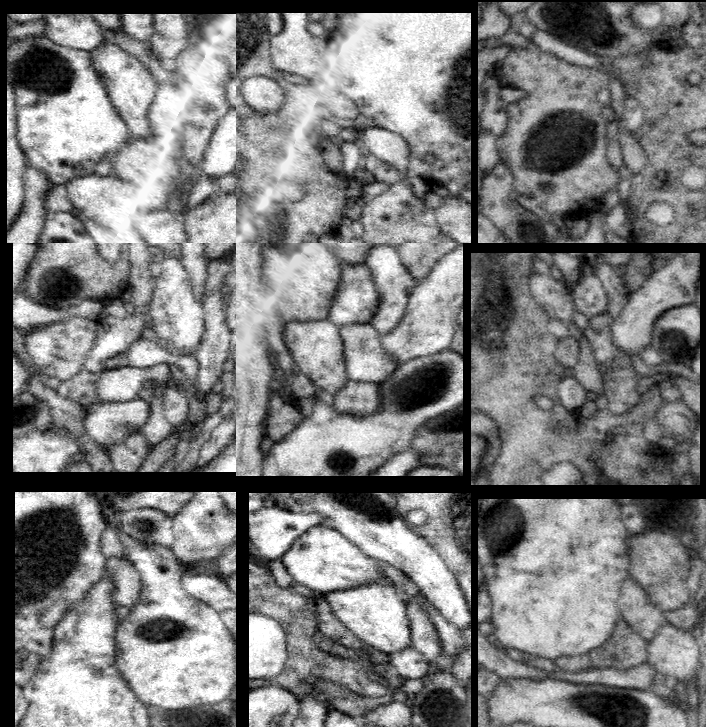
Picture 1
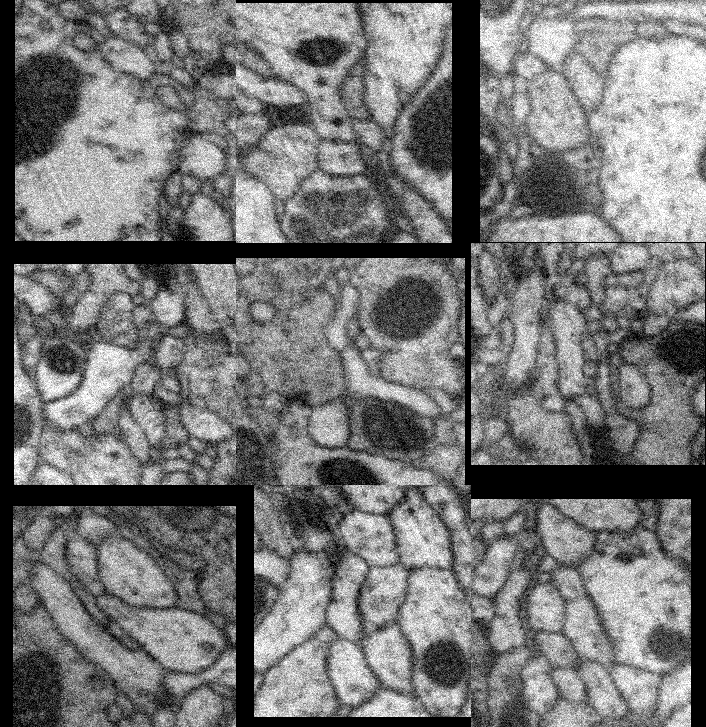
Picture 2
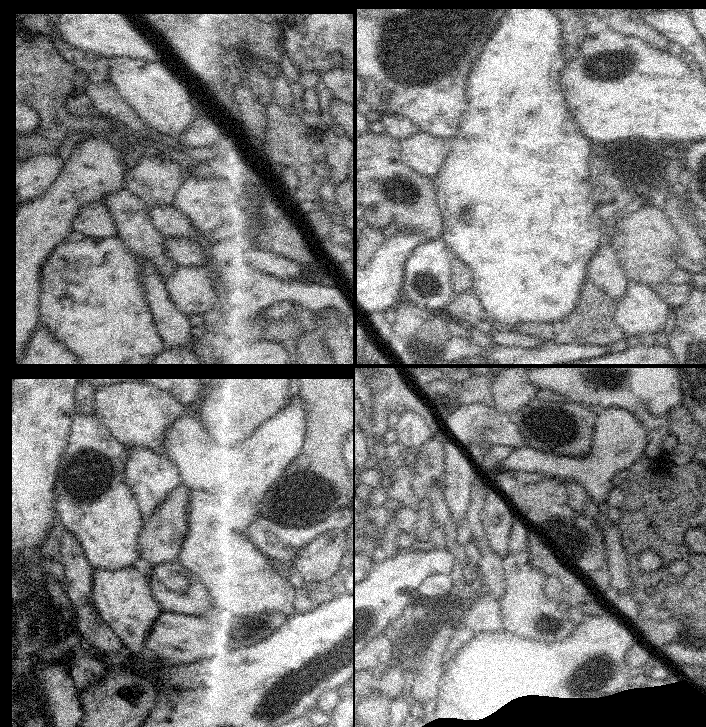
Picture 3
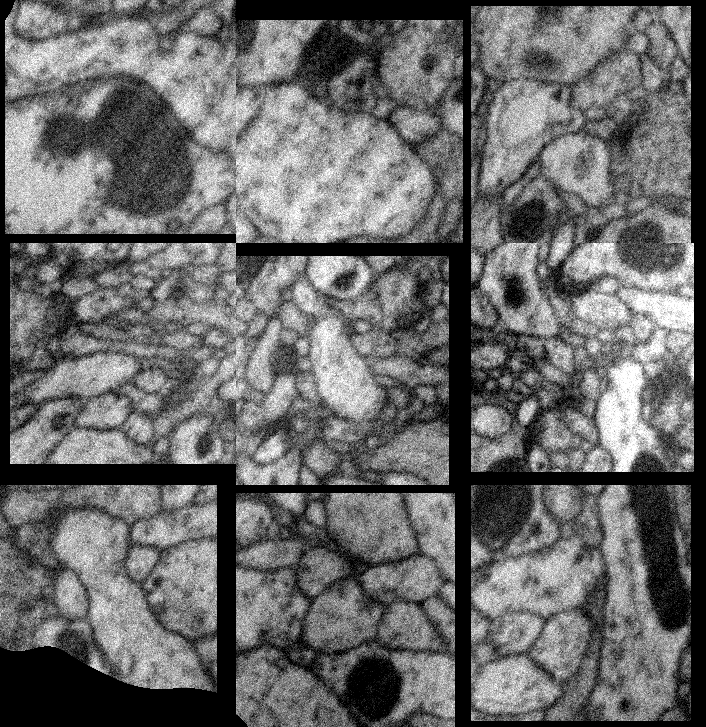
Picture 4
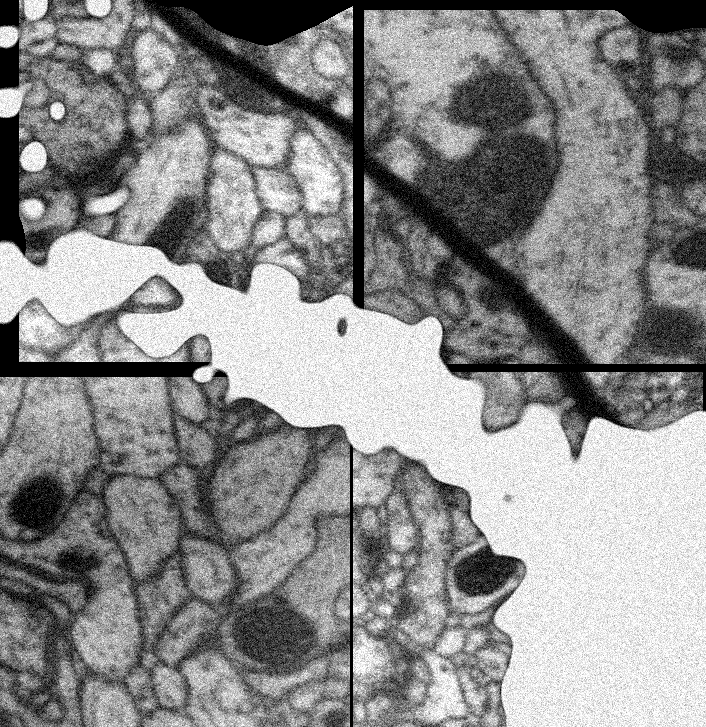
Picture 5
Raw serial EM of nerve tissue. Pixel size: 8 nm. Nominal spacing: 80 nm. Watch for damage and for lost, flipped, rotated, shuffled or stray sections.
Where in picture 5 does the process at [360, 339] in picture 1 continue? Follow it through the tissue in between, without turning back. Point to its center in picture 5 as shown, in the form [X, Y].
[168, 684]

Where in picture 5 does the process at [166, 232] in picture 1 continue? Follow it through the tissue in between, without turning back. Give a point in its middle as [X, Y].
[207, 569]

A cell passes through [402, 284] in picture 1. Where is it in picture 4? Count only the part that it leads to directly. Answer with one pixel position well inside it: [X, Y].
[546, 582]

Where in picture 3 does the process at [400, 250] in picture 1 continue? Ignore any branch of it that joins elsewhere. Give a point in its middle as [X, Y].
[244, 385]

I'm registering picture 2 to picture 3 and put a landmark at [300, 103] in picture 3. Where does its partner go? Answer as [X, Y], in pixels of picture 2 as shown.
[178, 51]

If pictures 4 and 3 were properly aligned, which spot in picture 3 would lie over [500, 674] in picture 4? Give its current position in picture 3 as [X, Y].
[138, 596]

